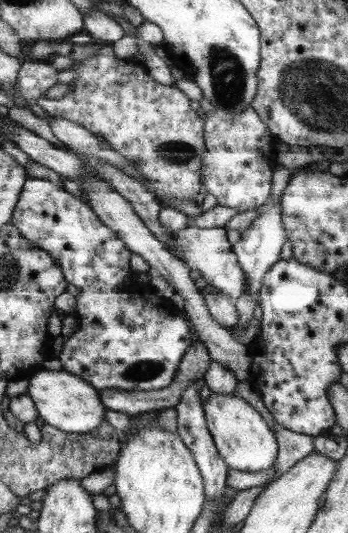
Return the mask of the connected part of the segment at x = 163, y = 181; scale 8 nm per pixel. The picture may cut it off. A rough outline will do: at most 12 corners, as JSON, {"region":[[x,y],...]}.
{"region":[[113,47],[48,118],[102,134],[159,199],[199,203],[203,121]]}

